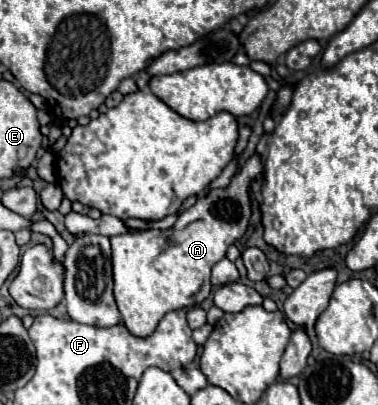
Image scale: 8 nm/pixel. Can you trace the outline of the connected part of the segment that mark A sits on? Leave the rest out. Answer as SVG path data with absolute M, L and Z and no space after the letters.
M253 155L239 175L235 175L227 189L215 189L207 197L197 199L197 203L189 209L185 209L175 225L171 229L145 229L141 233L125 233L111 237L113 247L113 279L115 279L115 301L117 309L121 313L123 325L129 329L135 337L149 337L161 317L169 311L183 309L183 307L197 307L201 305L209 293L211 293L211 267L225 257L225 251L231 243L235 243L247 229L249 217L251 217L251 205L249 205L249 185L253 179L257 179L263 171L261 159Z

